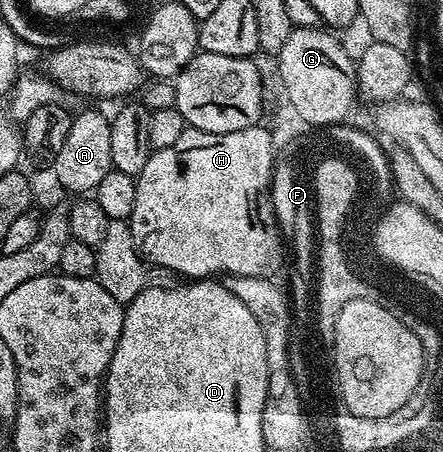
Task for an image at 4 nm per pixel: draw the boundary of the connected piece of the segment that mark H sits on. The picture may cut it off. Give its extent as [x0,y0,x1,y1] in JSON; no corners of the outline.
[130,124,284,280]

